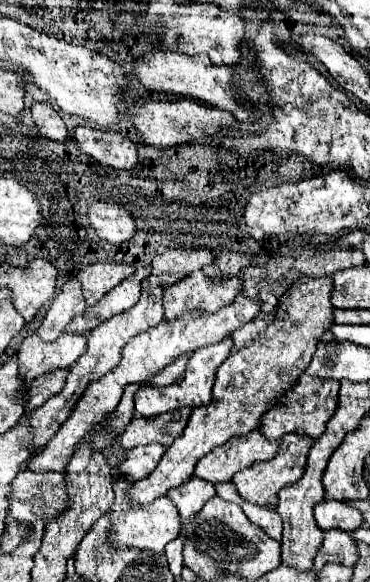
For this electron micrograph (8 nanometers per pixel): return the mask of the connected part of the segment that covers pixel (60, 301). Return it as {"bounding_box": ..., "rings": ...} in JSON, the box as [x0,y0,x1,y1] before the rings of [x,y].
{"bounding_box":[37,278,87,342],"rings":[[[71,278],[69,282],[63,284],[61,292],[55,296],[53,304],[47,310],[47,316],[43,320],[43,324],[37,328],[37,334],[41,336],[43,342],[53,342],[55,338],[59,338],[65,330],[65,326],[79,314],[83,314],[87,310],[85,306],[85,298],[79,286],[77,278]]]}

